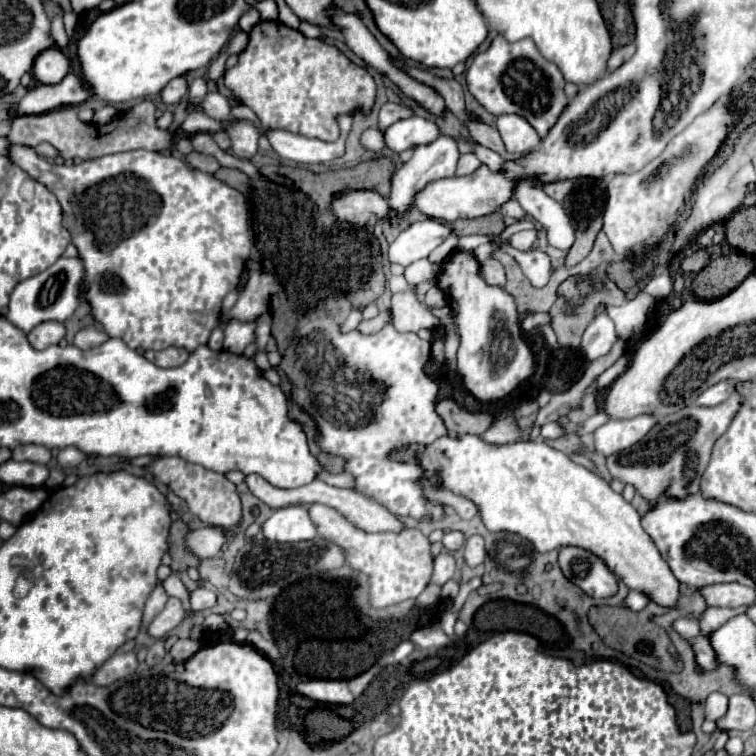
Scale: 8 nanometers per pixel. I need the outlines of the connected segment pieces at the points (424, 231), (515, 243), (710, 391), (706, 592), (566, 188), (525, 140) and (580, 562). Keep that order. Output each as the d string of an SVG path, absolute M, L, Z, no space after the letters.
M435 220L415 222L389 246L389 262L409 266L415 260L427 258L449 234L451 230Z
M523 230L523 232L513 234L511 240L509 240L509 244L511 244L513 248L521 250L521 252L527 252L527 250L531 250L531 246L535 244L535 240L537 240L537 230Z
M721 380L721 382L713 384L711 388L707 388L707 390L697 398L697 404L699 404L699 406L717 406L717 404L725 402L731 394L733 394L733 384L727 382L727 380Z
M711 584L703 586L699 594L705 598L707 606L715 608L739 608L743 604L751 606L755 600L755 592L739 584Z
M563 180L563 182L553 182L553 184L547 184L543 186L545 194L551 196L553 200L557 202L563 202L571 192L573 192L573 182L571 180Z
M505 114L497 118L497 130L505 142L507 152L511 154L523 154L539 146L541 138L535 132L535 128L517 114Z
M563 546L559 548L557 562L565 578L593 598L605 598L617 592L615 574L595 554L577 546Z

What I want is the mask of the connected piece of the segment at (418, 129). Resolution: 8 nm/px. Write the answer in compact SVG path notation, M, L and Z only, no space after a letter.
M411 116L411 118L391 124L383 132L383 136L385 136L385 144L393 152L399 154L411 146L421 146L427 142L433 142L439 136L439 130L433 122L419 118L419 116Z

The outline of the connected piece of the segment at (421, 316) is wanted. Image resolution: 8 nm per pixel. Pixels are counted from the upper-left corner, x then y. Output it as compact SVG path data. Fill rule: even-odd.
M399 292L391 298L391 324L399 332L419 332L421 328L435 328L437 318L413 292Z

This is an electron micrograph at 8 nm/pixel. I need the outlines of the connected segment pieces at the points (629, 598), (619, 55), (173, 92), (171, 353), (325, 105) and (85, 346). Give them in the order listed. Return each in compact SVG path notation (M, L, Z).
M631 590L631 592L625 596L625 600L623 600L625 608L629 608L629 610L633 610L633 612L643 610L643 608L647 606L647 602L649 602L649 598L647 598L645 594L639 594L639 592L633 592L633 590Z
M627 44L627 46L621 46L621 48L617 48L617 50L613 50L613 54L611 54L611 58L609 58L609 72L611 70L615 70L615 68L619 68L623 62L627 62L631 56L635 54L635 44Z
M185 76L173 78L173 80L163 88L163 92L161 92L161 100L163 100L167 106L179 104L185 96L187 96L187 80L185 80Z
M167 348L167 350L159 350L159 352L147 350L145 356L161 368L171 368L171 366L185 364L187 358L189 358L189 352L183 350L183 348Z
M259 22L259 24L253 28L253 32L249 34L249 44L247 44L247 48L241 52L239 62L225 72L225 86L233 92L233 96L235 96L241 104L249 106L249 108L259 116L261 124L263 124L267 130L287 130L287 132L293 132L293 134L301 134L301 136L305 136L305 138L317 138L317 140L325 140L325 142L335 142L335 140L339 138L339 122L337 122L337 118L339 118L341 114L354 113L357 110L363 110L364 114L369 114L375 102L377 92L376 84L373 82L371 74L369 74L365 68L359 68L359 66L351 64L337 48L329 46L327 42L315 40L315 38L305 38L299 30L291 30L291 28L287 28L285 24L281 24L281 22Z
M89 326L89 328L79 330L79 332L75 334L73 344L75 344L75 346L79 346L81 350L89 350L89 348L101 346L101 344L103 344L103 342L107 342L107 340L109 340L109 336L107 336L103 330Z

